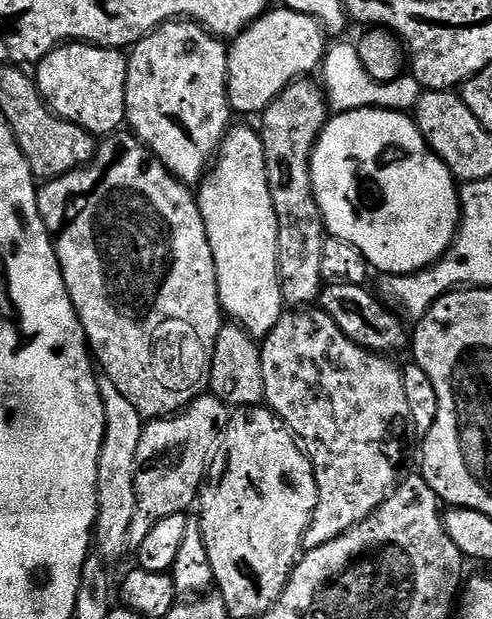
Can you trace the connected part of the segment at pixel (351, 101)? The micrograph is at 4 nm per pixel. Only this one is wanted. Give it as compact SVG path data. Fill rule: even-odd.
M356 43L337 44L328 49L319 69L320 75L325 75L323 87L334 113L354 112L360 108L387 108L390 110L413 110L421 98L422 86L411 74L401 76L390 84L380 84L363 70L363 62L359 62Z

